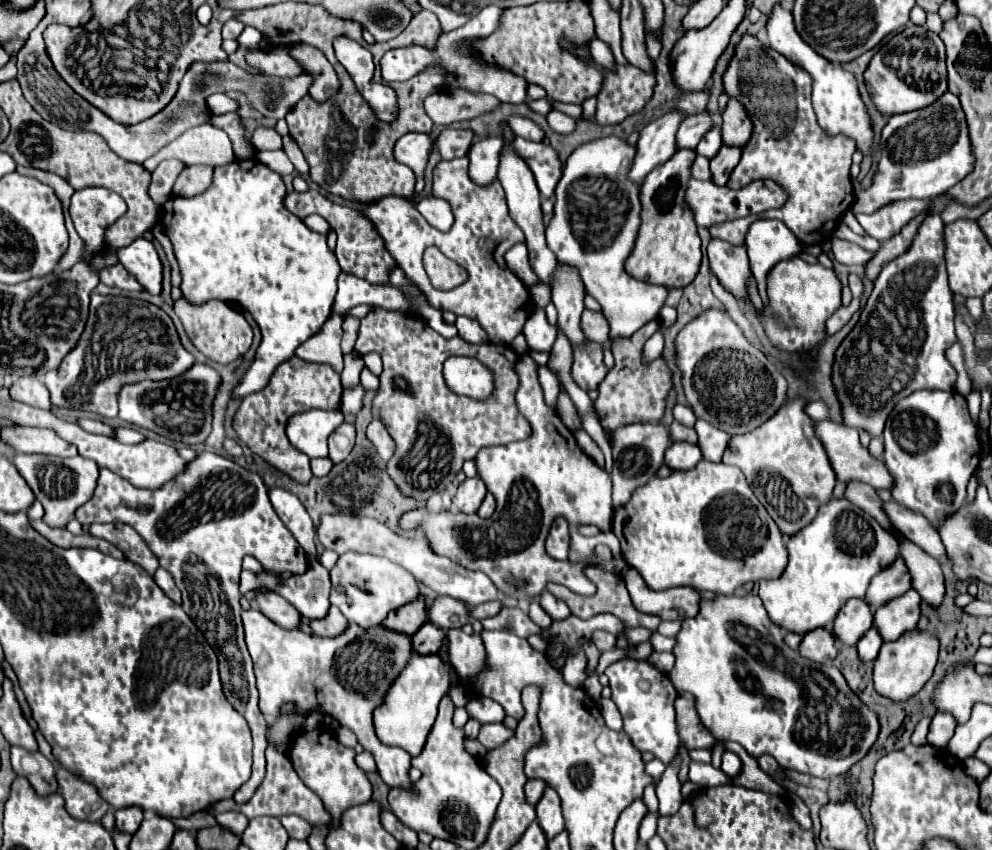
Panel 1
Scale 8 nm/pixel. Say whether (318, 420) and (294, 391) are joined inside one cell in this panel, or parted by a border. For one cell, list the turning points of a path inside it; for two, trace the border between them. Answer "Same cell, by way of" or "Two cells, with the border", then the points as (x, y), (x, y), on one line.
Two cells, with the border (310, 459), (308, 455), (298, 451), (289, 441), (286, 434), (288, 420), (293, 415), (310, 411), (314, 408), (325, 411), (336, 411), (340, 408)

